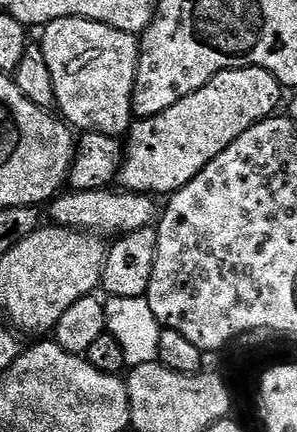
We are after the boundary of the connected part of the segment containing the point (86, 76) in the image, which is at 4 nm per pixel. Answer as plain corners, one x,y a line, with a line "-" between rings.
88,18
53,20
42,27
41,34
45,61
49,63
49,73
53,76
53,92
58,113
79,132
126,135
133,121
131,101
139,63
139,38
117,28
109,28
109,24
101,24

